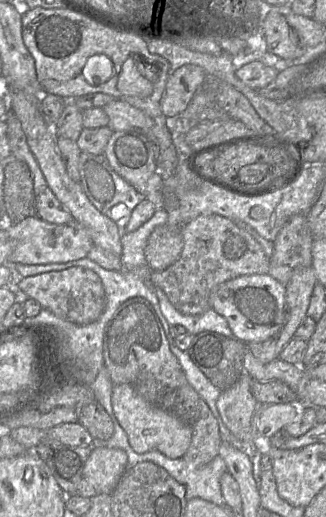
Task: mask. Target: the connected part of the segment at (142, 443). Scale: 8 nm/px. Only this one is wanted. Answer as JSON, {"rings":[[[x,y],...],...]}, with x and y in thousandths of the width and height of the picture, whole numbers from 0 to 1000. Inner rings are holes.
{"rings":[[[350,745],[340,781],[365,822],[390,839],[396,859],[417,876],[485,870],[521,888],[549,888],[580,868],[589,849],[586,828],[506,793],[460,781],[405,745]]]}

